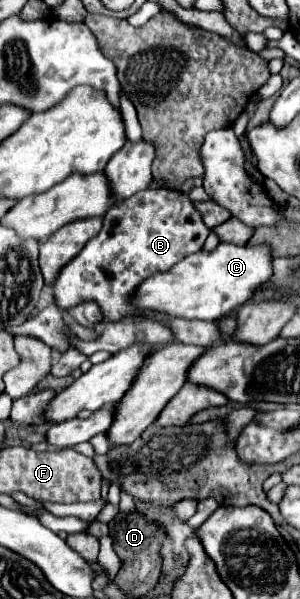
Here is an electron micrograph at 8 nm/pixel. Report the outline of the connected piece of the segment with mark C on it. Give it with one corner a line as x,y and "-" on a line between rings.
218,243
214,251
188,255
184,261
174,265
172,271
158,273
156,277
144,281
144,285
140,285
140,289
134,293
134,303
176,317
218,321
250,301
256,289
260,289
272,277
272,259
272,247
264,243
252,247

